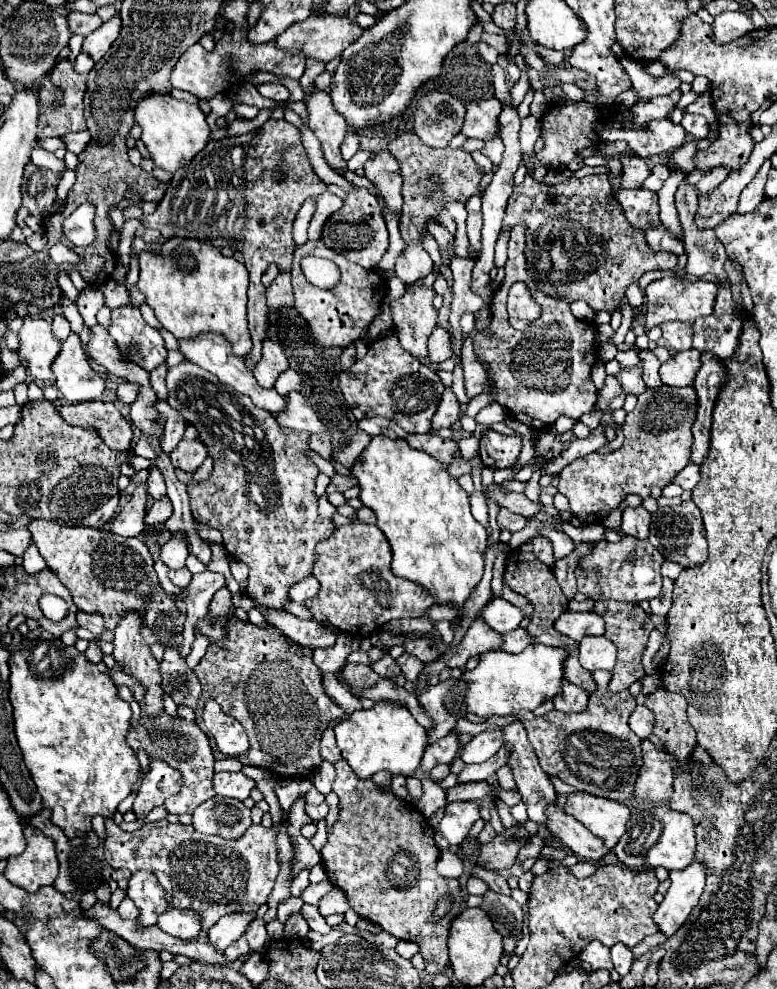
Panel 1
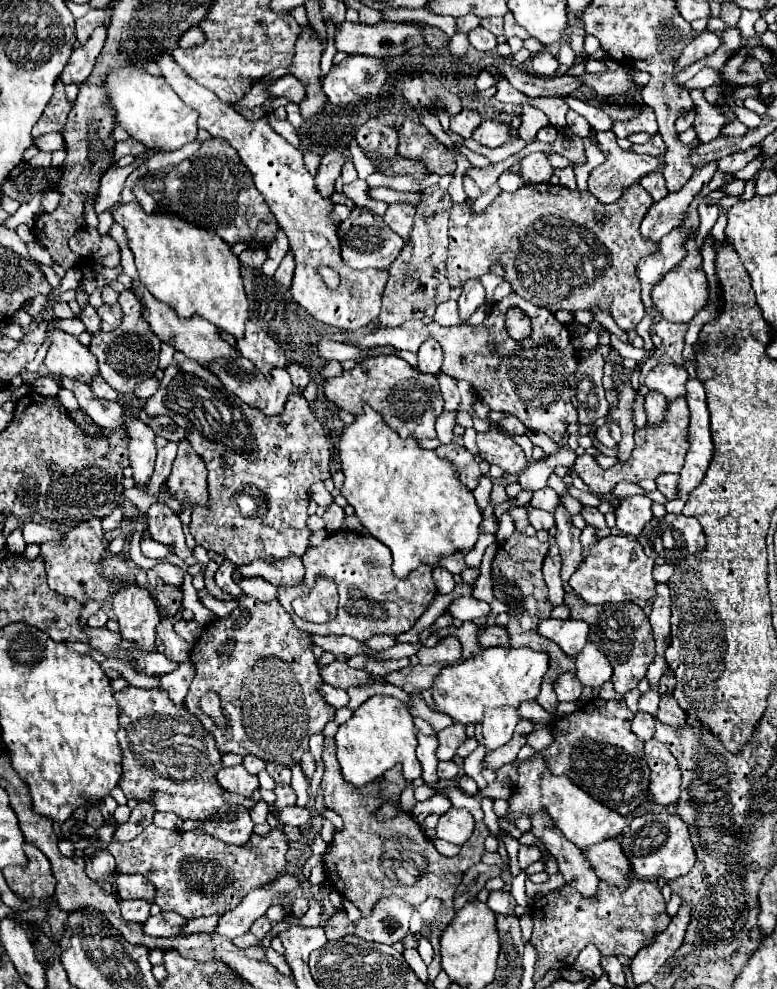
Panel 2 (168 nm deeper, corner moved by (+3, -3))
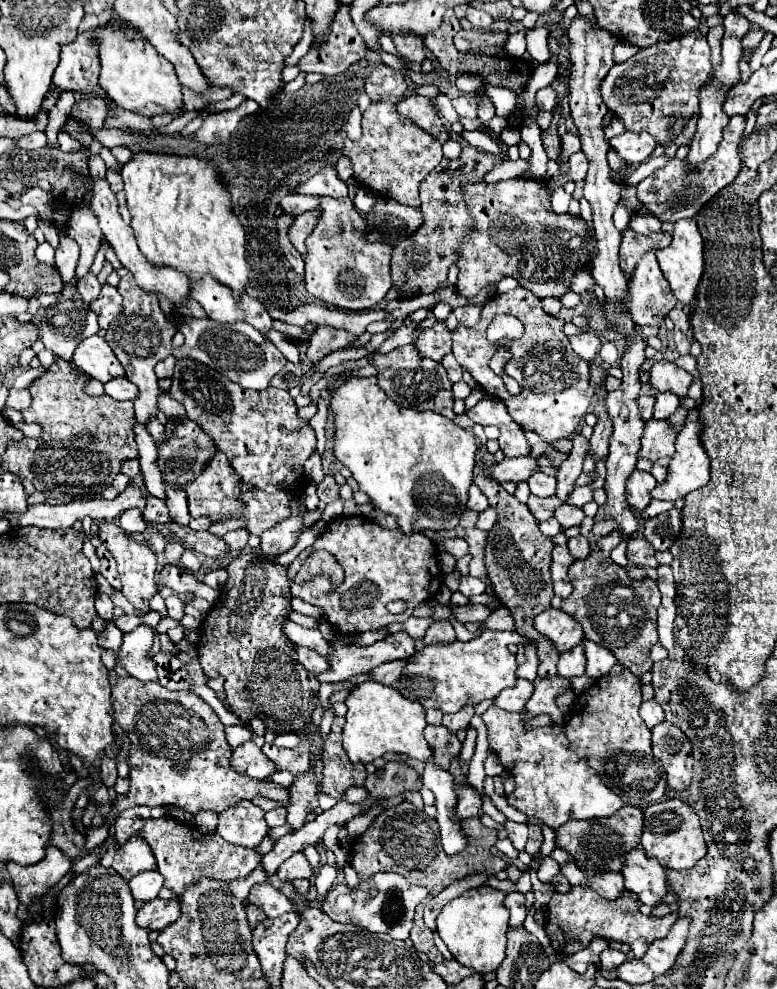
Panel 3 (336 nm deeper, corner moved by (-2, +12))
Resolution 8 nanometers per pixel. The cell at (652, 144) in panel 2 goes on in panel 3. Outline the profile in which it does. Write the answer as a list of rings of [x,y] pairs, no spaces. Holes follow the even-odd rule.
[[[626,131],[622,135],[616,135],[610,139],[610,145],[620,153],[622,159],[630,161],[630,163],[642,163],[650,157],[650,153],[656,147],[656,137],[652,137],[650,133],[642,131],[642,133],[634,133],[634,131]]]

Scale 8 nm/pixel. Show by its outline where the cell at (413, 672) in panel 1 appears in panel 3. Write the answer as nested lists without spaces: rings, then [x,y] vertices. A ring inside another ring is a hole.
[[[392,633],[390,637],[376,641],[368,647],[358,647],[358,645],[340,645],[334,643],[334,649],[338,649],[338,657],[334,657],[334,661],[330,661],[332,669],[330,673],[322,673],[318,675],[320,681],[346,681],[350,677],[368,673],[370,669],[388,663],[388,661],[396,661],[396,659],[408,659],[414,655],[414,641],[410,639],[408,633]]]

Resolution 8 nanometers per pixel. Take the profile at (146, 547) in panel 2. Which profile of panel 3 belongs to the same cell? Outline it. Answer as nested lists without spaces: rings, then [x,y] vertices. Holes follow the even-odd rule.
[[[128,509],[120,515],[120,527],[126,533],[144,533],[146,531],[146,521],[138,509]]]

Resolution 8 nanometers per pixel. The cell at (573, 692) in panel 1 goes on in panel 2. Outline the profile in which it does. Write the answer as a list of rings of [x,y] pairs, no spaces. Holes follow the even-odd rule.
[[[563,672],[553,686],[559,702],[577,702],[581,696],[581,682],[571,672]]]

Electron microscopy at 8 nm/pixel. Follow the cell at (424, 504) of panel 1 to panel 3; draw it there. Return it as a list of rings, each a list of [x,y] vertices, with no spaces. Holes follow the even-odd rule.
[[[352,377],[352,379],[348,379],[340,389],[332,391],[330,409],[332,409],[332,413],[334,413],[334,425],[336,425],[334,455],[336,455],[338,461],[342,461],[342,463],[350,469],[352,477],[354,477],[354,479],[358,481],[358,485],[360,485],[360,491],[364,491],[364,493],[370,497],[374,509],[380,509],[382,513],[396,517],[396,523],[398,523],[398,527],[400,527],[400,531],[402,531],[404,535],[422,533],[422,531],[428,531],[428,529],[430,529],[430,531],[446,531],[446,529],[458,527],[460,515],[468,509],[468,505],[466,505],[466,503],[468,503],[468,489],[470,489],[470,485],[472,485],[472,467],[474,467],[476,449],[478,449],[478,447],[476,447],[476,437],[474,437],[472,433],[468,433],[468,431],[456,427],[450,419],[444,419],[442,415],[438,415],[438,413],[434,413],[434,411],[414,411],[414,409],[402,409],[402,407],[398,407],[398,405],[378,387],[376,377],[366,377],[366,379],[356,379],[356,377]]]

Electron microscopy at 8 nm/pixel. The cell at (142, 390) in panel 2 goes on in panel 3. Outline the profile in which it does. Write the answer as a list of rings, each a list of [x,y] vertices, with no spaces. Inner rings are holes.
[[[170,355],[170,357],[166,357],[164,361],[157,363],[154,371],[156,375],[158,375],[158,379],[166,379],[166,377],[172,377],[172,369],[174,369],[174,363],[176,363],[174,355]]]

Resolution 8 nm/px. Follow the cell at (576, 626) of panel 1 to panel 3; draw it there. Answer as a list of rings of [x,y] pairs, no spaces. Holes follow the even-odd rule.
[[[546,609],[542,611],[536,619],[534,619],[534,627],[548,637],[550,641],[554,641],[554,645],[558,647],[560,653],[574,649],[578,643],[584,641],[584,631],[582,625],[576,621],[576,617],[572,617],[570,613],[562,611],[562,609]]]

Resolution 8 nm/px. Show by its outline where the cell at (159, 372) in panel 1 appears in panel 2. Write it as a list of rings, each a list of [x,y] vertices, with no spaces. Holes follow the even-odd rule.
[[[162,342],[159,353],[159,368],[165,369],[169,364],[171,364],[174,353],[175,349],[172,346]]]

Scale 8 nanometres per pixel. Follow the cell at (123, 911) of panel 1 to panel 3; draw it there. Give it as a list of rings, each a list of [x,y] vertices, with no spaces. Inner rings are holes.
[[[150,871],[150,873],[140,873],[128,885],[130,885],[132,897],[136,901],[148,903],[148,901],[152,901],[152,899],[158,897],[158,893],[162,889],[162,883],[164,883],[162,881],[162,875],[158,871]]]

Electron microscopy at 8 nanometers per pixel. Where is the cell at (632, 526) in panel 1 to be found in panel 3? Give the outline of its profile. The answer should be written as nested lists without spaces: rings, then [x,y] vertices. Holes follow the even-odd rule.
[[[634,469],[626,483],[626,497],[634,511],[642,513],[650,503],[650,491],[656,487],[656,479],[650,473]]]

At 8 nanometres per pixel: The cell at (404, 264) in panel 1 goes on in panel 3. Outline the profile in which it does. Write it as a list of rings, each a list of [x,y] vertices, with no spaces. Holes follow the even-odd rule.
[[[372,103],[362,115],[362,139],[358,143],[344,141],[344,155],[352,159],[354,179],[360,187],[394,199],[408,207],[418,207],[418,185],[442,161],[442,145],[434,135],[422,133],[416,125],[402,121],[394,103]]]

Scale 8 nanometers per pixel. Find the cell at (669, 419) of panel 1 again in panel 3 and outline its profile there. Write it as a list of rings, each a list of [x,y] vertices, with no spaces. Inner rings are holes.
[[[648,419],[644,425],[644,435],[642,435],[642,447],[638,451],[638,459],[650,459],[658,461],[660,457],[672,457],[674,455],[674,427],[670,421],[658,421],[658,419]]]

